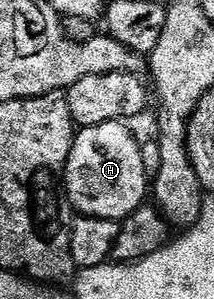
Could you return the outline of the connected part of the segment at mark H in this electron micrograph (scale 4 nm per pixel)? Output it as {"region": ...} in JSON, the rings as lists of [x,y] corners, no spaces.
{"region":[[[126,122],[106,123],[84,127],[76,134],[67,170],[63,172],[63,185],[72,208],[79,215],[122,221],[144,206],[143,198],[149,195],[149,176],[140,140],[135,140],[127,127],[130,126]]]}

